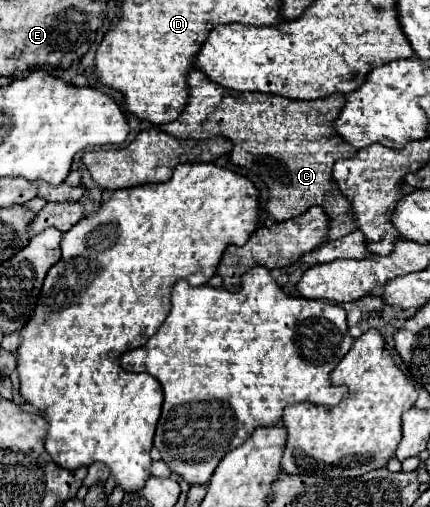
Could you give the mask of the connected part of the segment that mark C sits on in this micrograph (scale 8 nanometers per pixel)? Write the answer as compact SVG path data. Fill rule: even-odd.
M198 69L190 71L188 87L190 87L190 97L188 97L188 105L186 105L184 113L176 121L162 125L160 127L162 131L176 135L178 139L210 139L216 135L228 137L234 143L234 149L230 155L232 163L256 173L268 185L270 199L268 199L266 209L276 221L294 219L294 217L302 215L304 211L308 211L310 207L320 205L324 211L328 211L328 217L330 217L330 231L328 231L330 241L356 231L352 205L342 195L342 191L338 189L338 185L332 179L334 163L338 159L350 159L358 153L358 149L350 147L332 127L332 123L336 121L336 115L340 115L340 111L346 103L346 95L334 93L330 97L316 99L316 101L294 101L294 99L268 95L268 93L240 93L240 91L220 87L218 83L210 81Z

